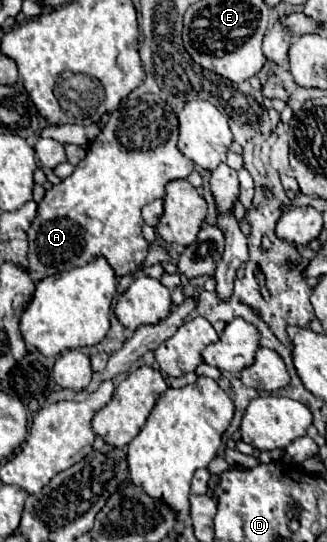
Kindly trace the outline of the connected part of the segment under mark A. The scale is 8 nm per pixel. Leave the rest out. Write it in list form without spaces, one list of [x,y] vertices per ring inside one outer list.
[[[143,94],[137,100],[123,100],[73,174],[49,188],[37,204],[37,216],[27,230],[29,270],[53,276],[99,256],[109,262],[115,278],[137,270],[149,248],[141,234],[141,208],[163,198],[165,184],[187,178],[193,168],[177,148],[177,116],[163,98]]]

